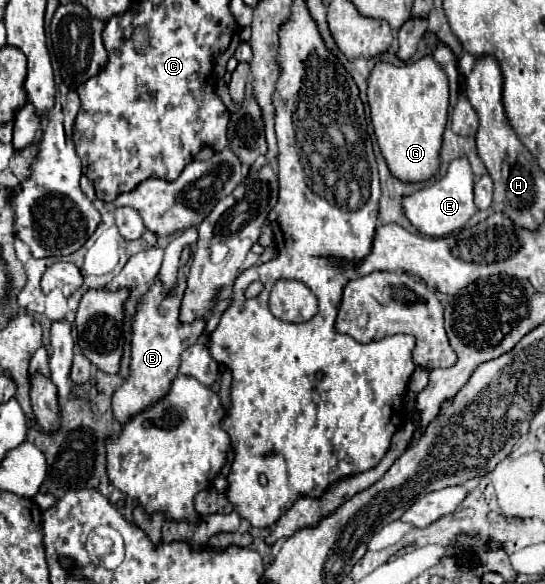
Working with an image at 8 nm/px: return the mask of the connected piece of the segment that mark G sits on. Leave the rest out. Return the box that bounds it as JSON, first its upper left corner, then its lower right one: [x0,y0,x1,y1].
[367,56,449,182]

